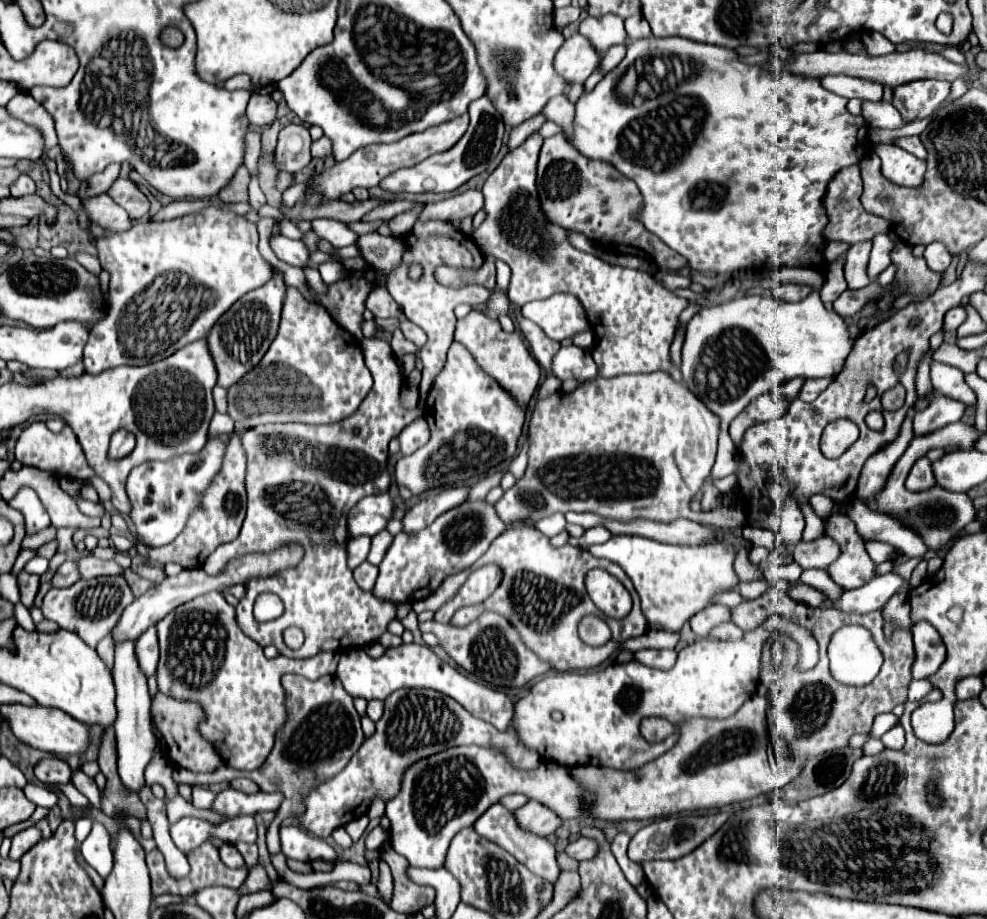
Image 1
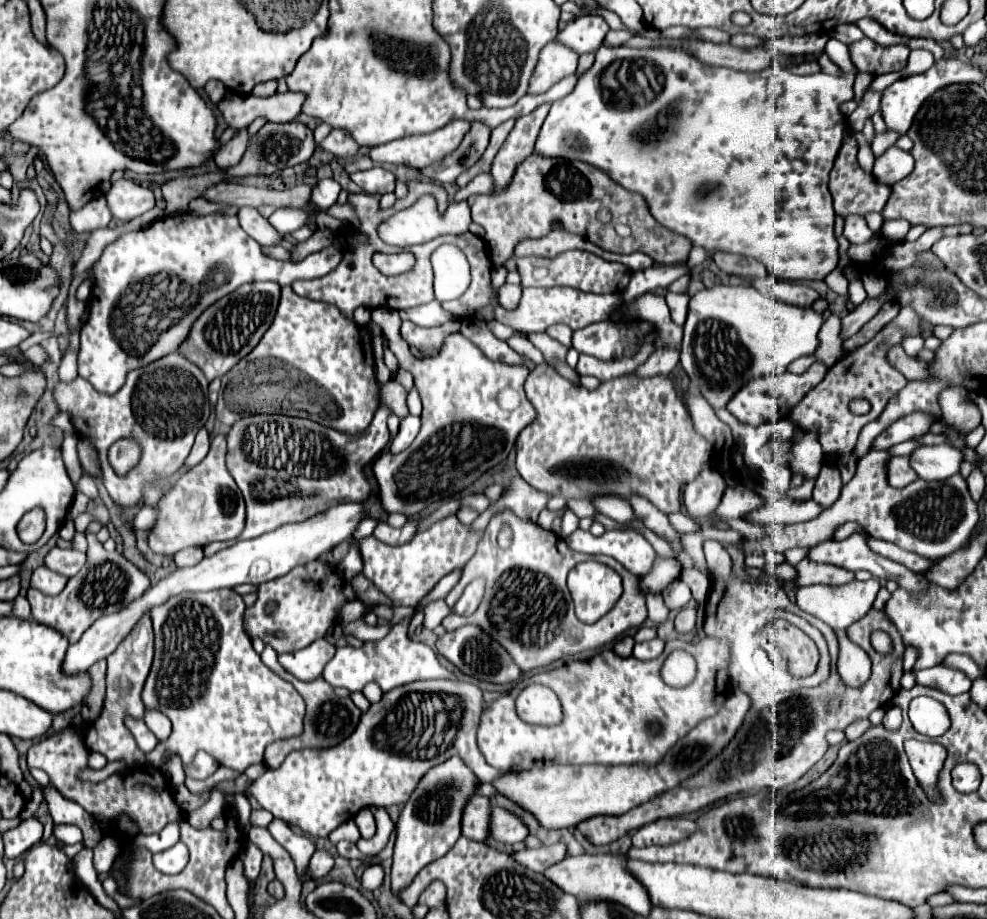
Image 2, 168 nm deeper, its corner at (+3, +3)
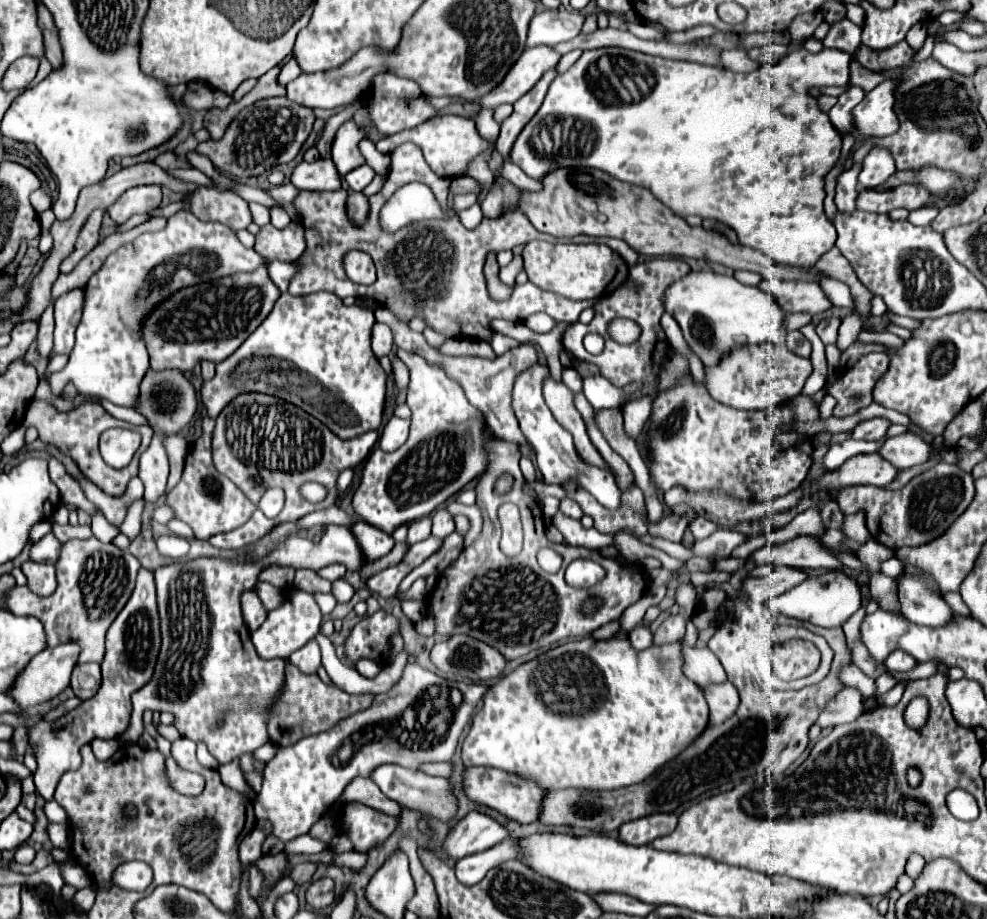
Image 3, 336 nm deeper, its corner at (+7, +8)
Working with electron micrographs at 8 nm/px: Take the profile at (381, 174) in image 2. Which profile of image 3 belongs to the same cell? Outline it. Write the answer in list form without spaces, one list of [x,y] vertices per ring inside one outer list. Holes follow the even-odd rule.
[[[358,166],[356,170],[352,170],[350,174],[348,174],[348,186],[352,188],[352,190],[362,190],[364,186],[368,186],[370,182],[372,182],[372,178],[374,178],[374,170],[370,168],[370,166]]]

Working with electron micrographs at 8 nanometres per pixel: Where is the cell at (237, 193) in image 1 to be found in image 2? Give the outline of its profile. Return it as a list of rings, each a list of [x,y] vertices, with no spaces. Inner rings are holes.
[[[240,129],[240,133],[228,141],[216,155],[214,155],[214,161],[220,169],[228,169],[228,167],[234,167],[240,163],[244,151],[246,151],[246,143],[248,143],[248,135],[246,135],[246,129]]]

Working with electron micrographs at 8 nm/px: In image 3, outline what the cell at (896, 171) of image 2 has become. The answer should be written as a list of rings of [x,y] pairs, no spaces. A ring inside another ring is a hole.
[[[872,148],[862,160],[862,170],[858,174],[858,184],[862,188],[878,188],[894,172],[896,172],[896,166],[894,166],[892,154],[888,154],[888,150],[884,150],[884,148]]]

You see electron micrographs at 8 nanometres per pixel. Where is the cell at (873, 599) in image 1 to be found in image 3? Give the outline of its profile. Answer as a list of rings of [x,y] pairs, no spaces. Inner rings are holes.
[[[826,572],[816,578],[806,578],[806,582],[802,582],[800,586],[794,586],[776,598],[770,598],[766,606],[774,614],[786,614],[788,618],[808,620],[822,628],[836,628],[842,626],[862,606],[862,596],[858,584],[852,578],[842,572]]]

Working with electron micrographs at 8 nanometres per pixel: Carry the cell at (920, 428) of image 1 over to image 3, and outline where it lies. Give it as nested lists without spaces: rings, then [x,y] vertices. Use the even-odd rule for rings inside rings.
[[[872,418],[872,420],[864,420],[860,422],[854,430],[852,430],[852,438],[854,440],[880,440],[886,436],[890,422],[886,422],[884,418]]]

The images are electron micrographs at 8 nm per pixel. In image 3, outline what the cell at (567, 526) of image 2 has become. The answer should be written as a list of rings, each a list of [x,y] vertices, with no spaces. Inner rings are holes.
[[[562,498],[560,500],[560,512],[564,512],[570,518],[576,518],[576,520],[580,520],[584,516],[582,508],[574,500],[570,500],[570,498]]]

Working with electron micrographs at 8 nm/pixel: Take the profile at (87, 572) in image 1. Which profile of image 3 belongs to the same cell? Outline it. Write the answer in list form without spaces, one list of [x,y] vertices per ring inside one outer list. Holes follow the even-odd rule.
[[[46,534],[30,548],[30,560],[34,562],[56,562],[60,556],[62,544],[56,540],[54,534]]]

